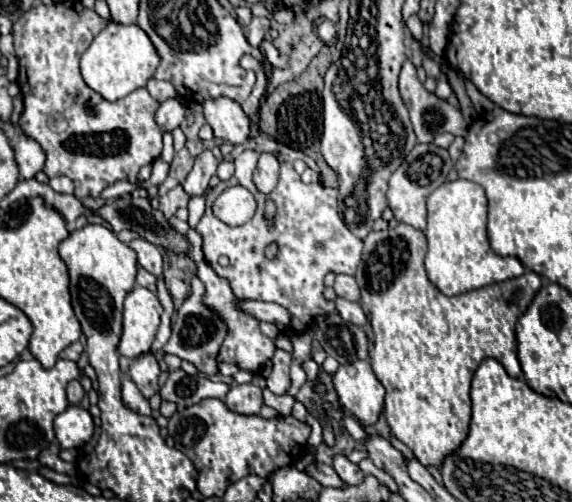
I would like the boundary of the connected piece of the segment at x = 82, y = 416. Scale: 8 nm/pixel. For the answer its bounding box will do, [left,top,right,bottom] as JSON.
[54,406,94,450]

